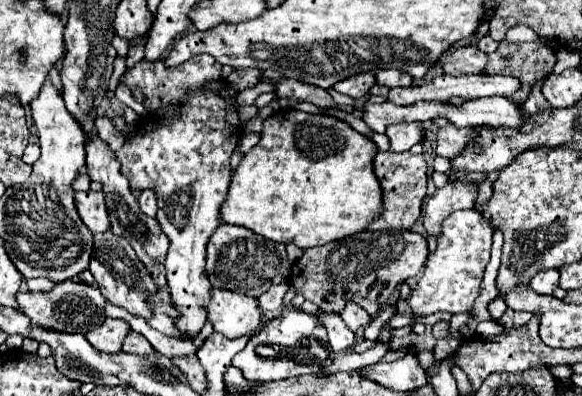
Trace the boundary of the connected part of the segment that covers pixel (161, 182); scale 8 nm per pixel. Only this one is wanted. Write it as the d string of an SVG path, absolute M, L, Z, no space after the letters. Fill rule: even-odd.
M197 55L177 67L165 67L161 59L155 63L139 61L121 77L129 89L139 87L145 93L145 108L169 108L163 113L163 125L127 139L117 151L117 157L133 191L157 191L157 221L171 239L165 259L171 303L175 303L181 313L179 331L191 339L201 331L207 319L205 307L211 283L205 271L205 249L209 237L221 225L221 205L227 199L231 179L229 159L237 147L237 131L226 121L225 100L207 89L201 93L201 87L211 79L219 79L219 75L221 65L211 55ZM186 91L190 92L189 99L183 98ZM153 100L159 100L159 104L152 104Z

